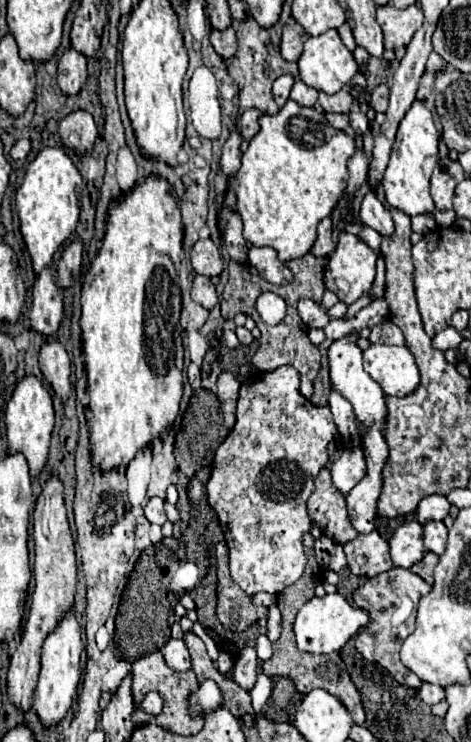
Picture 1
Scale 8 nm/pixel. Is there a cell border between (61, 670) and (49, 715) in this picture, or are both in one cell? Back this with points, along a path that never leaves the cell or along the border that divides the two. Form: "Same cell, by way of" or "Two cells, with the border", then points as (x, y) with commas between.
Same cell, by way of (57, 693)

